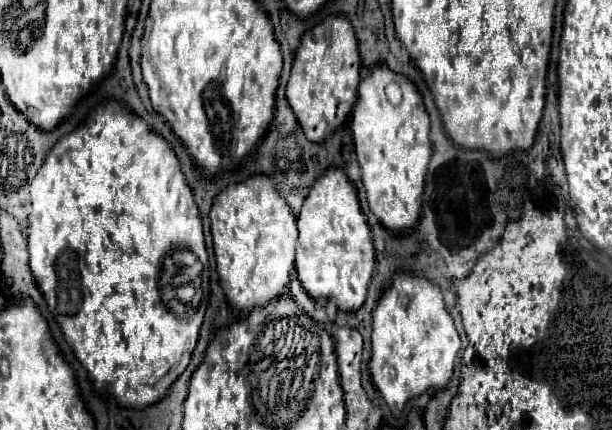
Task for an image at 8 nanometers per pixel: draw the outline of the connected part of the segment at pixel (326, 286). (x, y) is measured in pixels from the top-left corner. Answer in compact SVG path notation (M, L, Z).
M332 168L332 172L324 172L324 176L316 180L308 200L304 200L304 208L300 210L298 232L296 272L306 294L316 302L334 300L342 312L358 310L366 300L374 274L374 246L356 190L344 172Z

